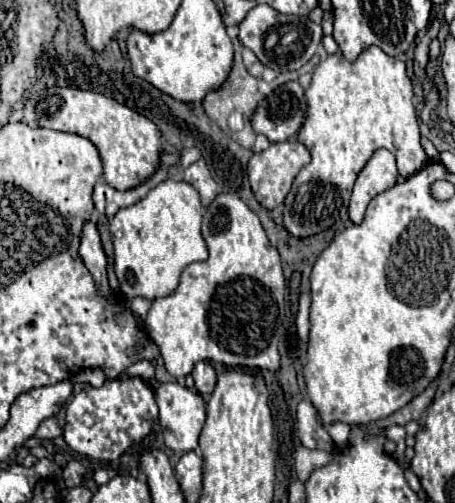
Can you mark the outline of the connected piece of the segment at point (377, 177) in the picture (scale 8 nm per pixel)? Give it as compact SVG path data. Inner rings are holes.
M378 149L370 157L370 161L364 165L364 169L358 173L358 179L352 189L348 213L352 223L362 223L366 205L372 197L378 193L390 189L390 185L396 183L398 169L396 169L396 159L388 149Z

